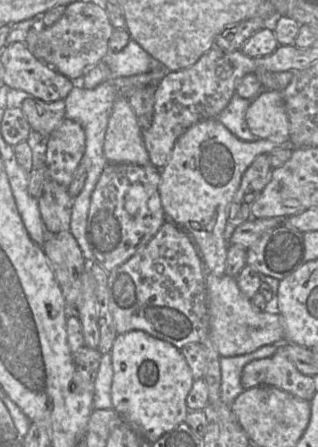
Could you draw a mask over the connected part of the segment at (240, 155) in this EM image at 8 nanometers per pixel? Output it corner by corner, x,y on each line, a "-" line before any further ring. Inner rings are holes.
217,118
199,121
176,141
167,164
160,169
158,185
161,204
171,221
184,229
199,247
206,272
225,274
228,243
224,238
228,207
243,173
260,154
276,148
294,148
290,140
274,142
258,138
244,141
231,133

